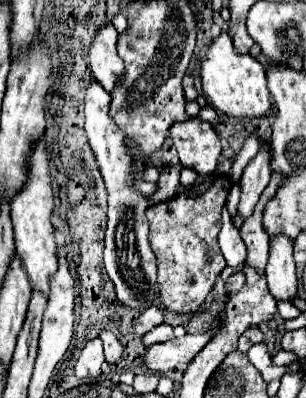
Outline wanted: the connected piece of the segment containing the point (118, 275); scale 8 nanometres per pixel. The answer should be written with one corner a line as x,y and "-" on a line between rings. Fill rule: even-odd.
94,78
90,80
90,84
86,88
84,104
86,104
86,108
84,108
86,134
88,134
90,146
96,154
98,166
102,168
102,176
104,176
106,188
108,188
108,228
106,228
104,266
106,266
110,280
116,286
118,302
126,304
130,308
142,310
144,306
152,304
152,294
158,292
154,252
148,242
148,220
144,216
148,204
146,204
144,196
140,196
132,190
134,180
132,180
130,162
134,160
134,156
128,152
122,132
118,132
118,128
114,126
114,122
108,116
110,94

